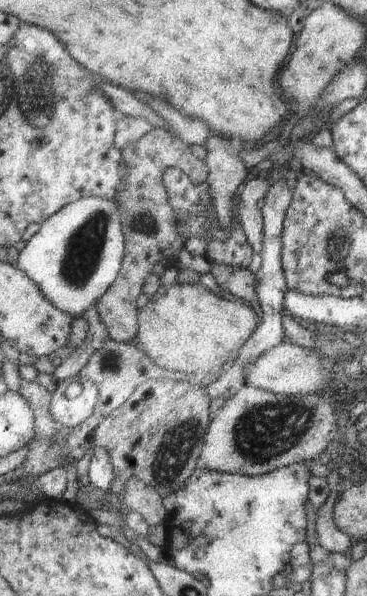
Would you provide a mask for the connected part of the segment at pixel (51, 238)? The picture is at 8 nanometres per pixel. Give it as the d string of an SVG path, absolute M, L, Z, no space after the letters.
M84 197L50 217L21 250L17 267L35 282L44 296L74 318L84 316L120 276L126 239L119 204L114 199Z

